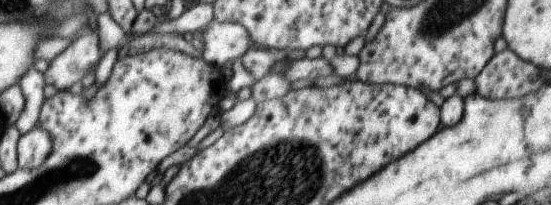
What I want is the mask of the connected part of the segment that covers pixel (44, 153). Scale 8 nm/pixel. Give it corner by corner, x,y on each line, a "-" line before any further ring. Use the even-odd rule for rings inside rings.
38,126
32,133
22,136
19,143
20,168
38,170
54,153
52,133

